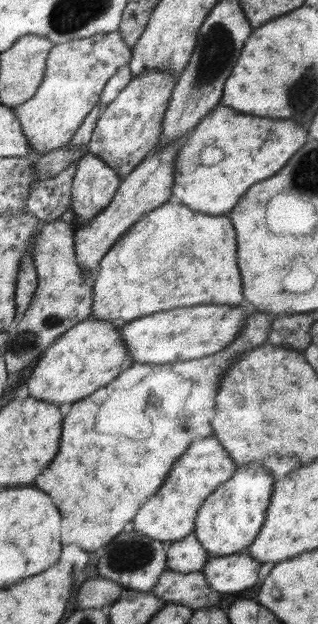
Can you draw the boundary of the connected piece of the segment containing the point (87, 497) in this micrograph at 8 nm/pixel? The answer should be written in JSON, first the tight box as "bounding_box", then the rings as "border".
{"bounding_box":[35,311,275,552],"border":[[[263,311],[249,316],[237,340],[229,345],[229,350],[221,350],[221,354],[215,354],[213,358],[177,361],[177,364],[165,366],[133,364],[129,370],[125,370],[125,374],[121,374],[121,378],[117,378],[115,398],[113,386],[107,386],[97,390],[93,396],[73,404],[73,410],[65,418],[61,454],[57,454],[53,466],[49,466],[49,470],[45,470],[45,474],[41,474],[41,478],[35,482],[39,490],[45,490],[53,502],[57,502],[57,508],[63,514],[63,542],[68,544],[65,546],[79,544],[87,552],[95,552],[97,548],[107,546],[137,516],[139,508],[161,488],[175,460],[187,452],[187,446],[193,444],[193,440],[215,434],[211,420],[217,414],[215,396],[221,374],[237,356],[266,344],[275,317],[275,314]]]}

